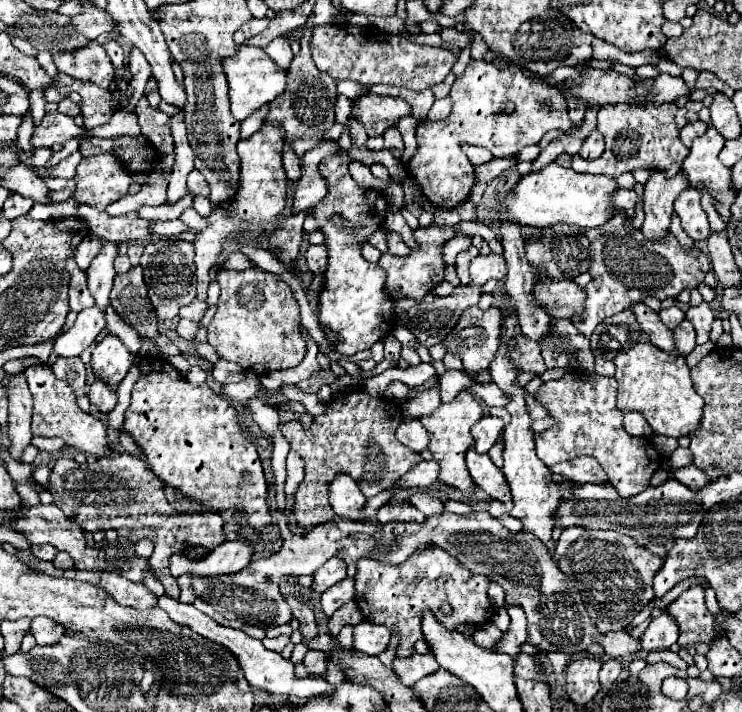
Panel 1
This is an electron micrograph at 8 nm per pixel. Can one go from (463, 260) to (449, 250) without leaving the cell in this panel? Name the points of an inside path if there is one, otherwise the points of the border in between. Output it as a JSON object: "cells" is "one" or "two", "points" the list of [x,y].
{"cells":"two","points":[[455,265],[457,256],[472,245]]}

